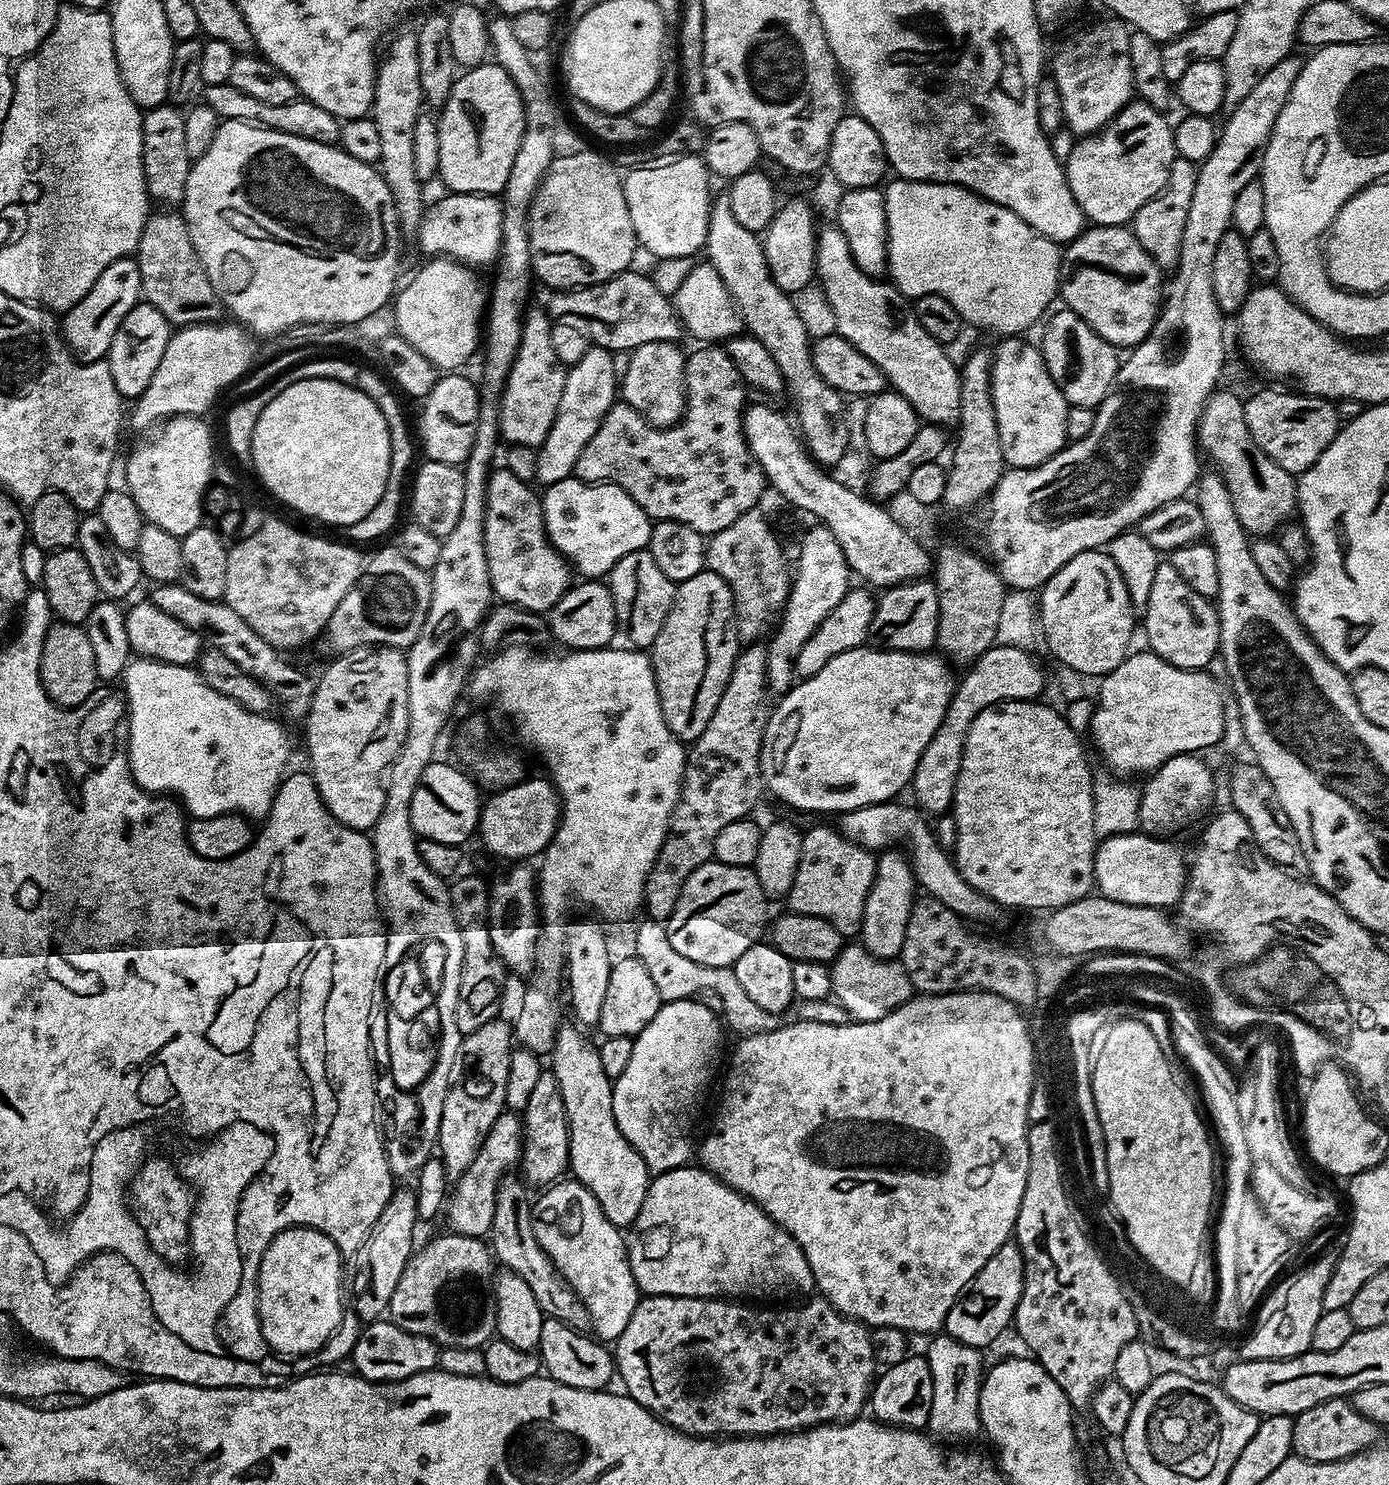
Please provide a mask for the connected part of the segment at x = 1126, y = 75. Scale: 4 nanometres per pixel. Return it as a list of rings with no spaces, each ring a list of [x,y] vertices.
[[[1107,18],[1068,36],[1052,56],[1050,78],[1062,94],[1067,131],[1083,138],[1105,128],[1133,99],[1130,70],[1130,29],[1123,20]]]

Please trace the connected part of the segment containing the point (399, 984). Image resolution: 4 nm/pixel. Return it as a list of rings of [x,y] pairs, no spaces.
[[[413,958],[391,965],[382,980],[382,996],[386,998],[386,1050],[389,1079],[399,1089],[414,1089],[421,1084],[436,1061],[436,1036],[440,1031],[435,995],[428,988],[421,966]]]

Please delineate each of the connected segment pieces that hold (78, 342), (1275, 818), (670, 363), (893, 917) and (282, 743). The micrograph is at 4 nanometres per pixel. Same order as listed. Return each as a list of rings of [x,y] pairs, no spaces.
[[[135,259],[116,260],[106,266],[106,270],[98,274],[98,282],[94,282],[88,293],[63,313],[59,321],[60,335],[68,345],[68,351],[84,364],[105,359],[118,326],[122,326],[122,318],[126,318],[126,314],[130,314],[133,306],[141,300],[139,266]]]
[[[1255,762],[1240,764],[1231,769],[1230,790],[1233,792],[1232,808],[1250,826],[1256,839],[1256,845],[1262,850],[1266,859],[1279,864],[1285,870],[1300,870],[1305,867],[1304,851],[1298,842],[1298,834],[1294,834],[1294,826],[1290,826],[1290,818],[1286,818],[1286,810],[1282,810],[1282,802],[1278,802],[1278,794],[1274,794],[1274,786],[1270,778]]]
[[[671,340],[646,342],[632,349],[630,366],[624,380],[619,381],[618,392],[623,403],[629,404],[638,414],[642,414],[657,428],[668,428],[677,424],[684,415],[684,362],[685,353],[680,353],[679,343]]]
[[[900,850],[881,851],[876,862],[876,877],[866,898],[866,910],[858,933],[864,949],[874,954],[874,958],[895,961],[899,957],[902,938],[906,938],[906,922],[917,896],[916,875],[912,872],[909,857]]]
[[[133,658],[124,669],[123,684],[128,765],[139,788],[153,794],[171,794],[192,818],[205,820],[229,814],[267,817],[276,789],[289,767],[288,732],[278,721],[271,720],[271,715],[246,710],[228,696],[218,694],[218,690],[210,690],[199,671],[192,666],[183,668],[157,660]]]

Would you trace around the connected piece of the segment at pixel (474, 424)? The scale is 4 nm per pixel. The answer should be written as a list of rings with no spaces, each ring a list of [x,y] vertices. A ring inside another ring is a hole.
[[[444,374],[437,379],[436,385],[430,394],[424,397],[422,407],[424,413],[420,416],[420,436],[418,432],[418,440],[424,443],[424,456],[434,462],[442,462],[443,464],[463,465],[467,460],[470,450],[474,446],[474,434],[478,430],[478,418],[480,417],[480,397],[481,389],[468,376],[460,376],[464,374]]]

